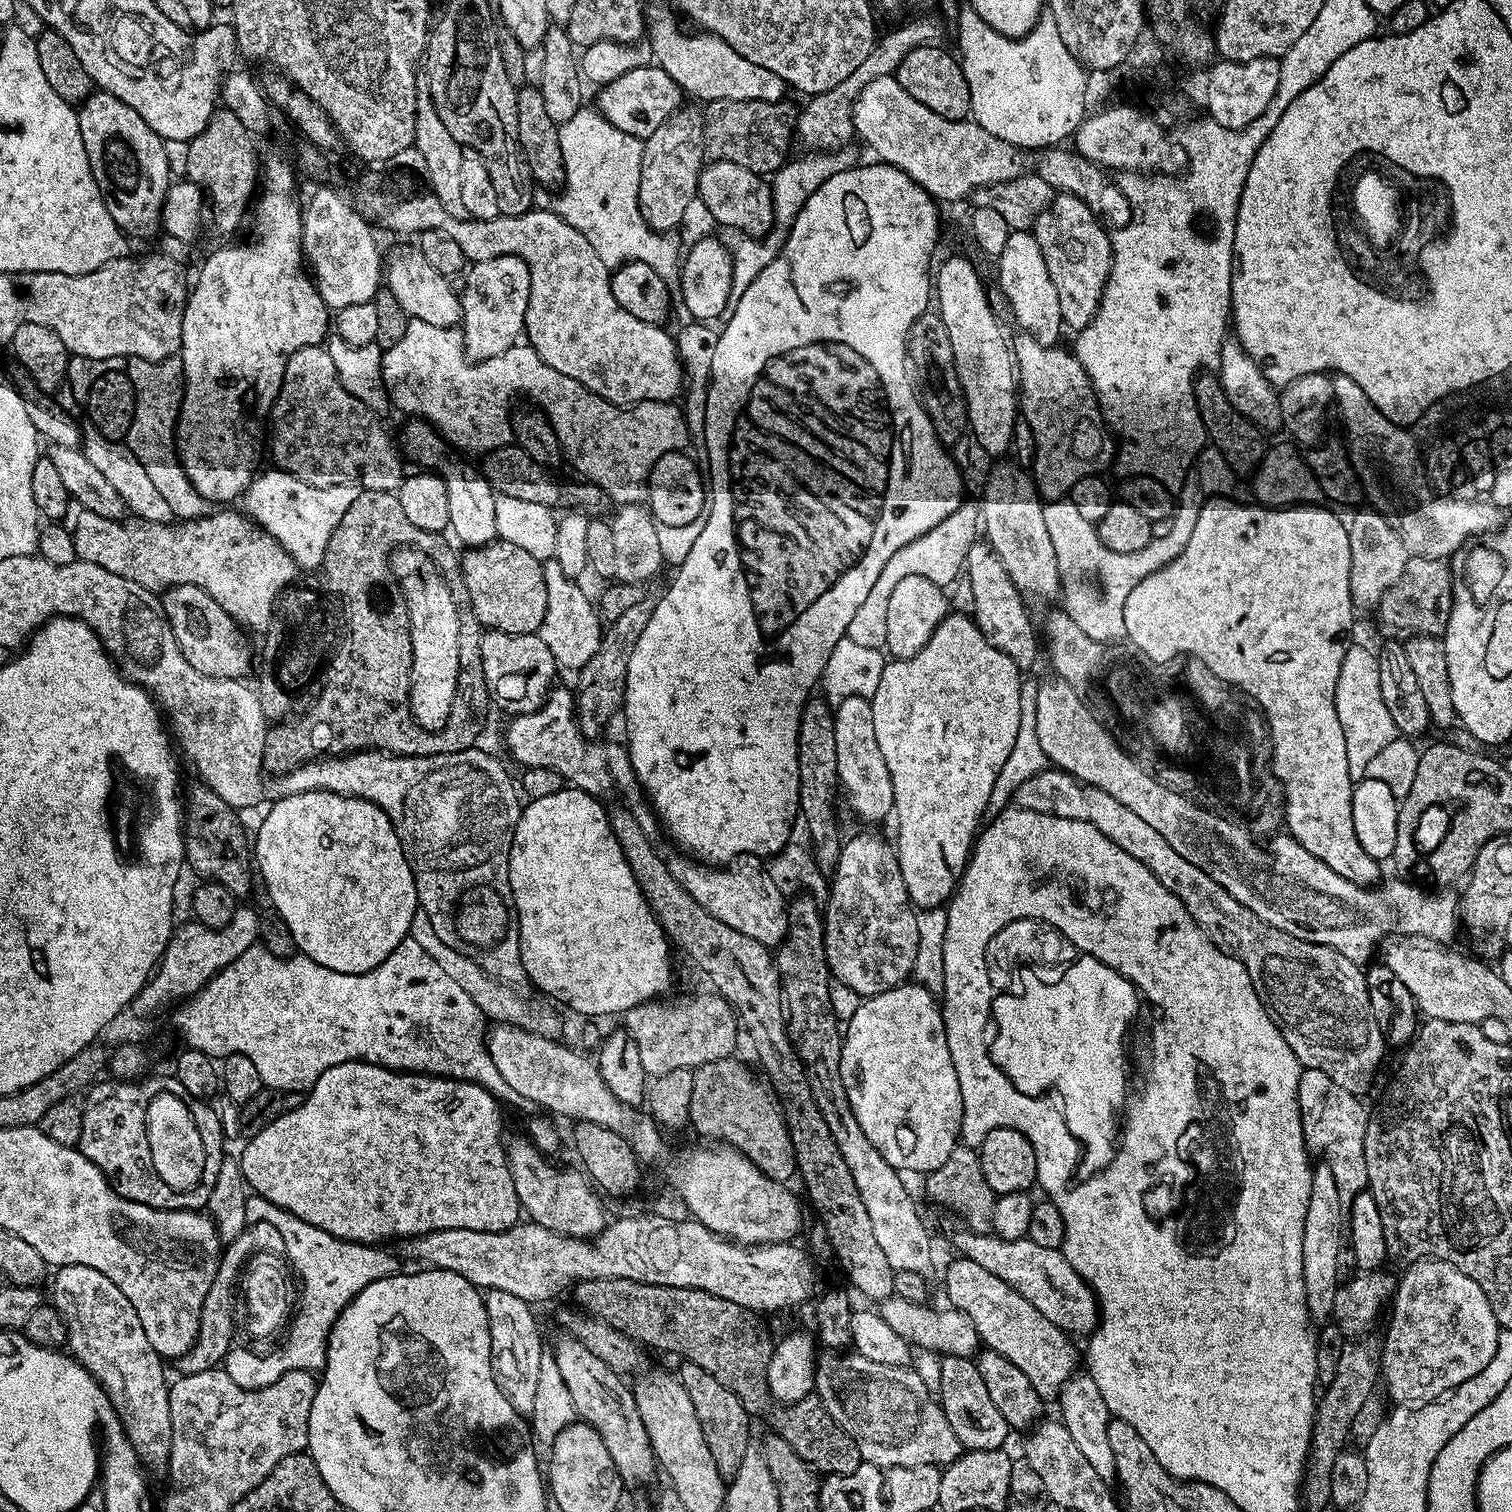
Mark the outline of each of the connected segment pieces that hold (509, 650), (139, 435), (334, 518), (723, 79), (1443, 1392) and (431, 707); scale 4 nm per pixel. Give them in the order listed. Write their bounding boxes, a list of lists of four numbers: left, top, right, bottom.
[[479,629,558,716],[126,359,206,521],[242,471,358,569],[646,7,786,102],[1378,1258,1502,1402],[390,546,462,732]]

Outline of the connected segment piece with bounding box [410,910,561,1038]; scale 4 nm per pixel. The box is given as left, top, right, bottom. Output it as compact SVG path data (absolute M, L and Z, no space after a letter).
M418 910L414 914L410 938L414 942L418 942L418 946L422 946L422 950L426 950L426 954L430 954L430 958L434 958L434 962L438 962L438 966L442 966L442 970L446 970L446 974L450 974L450 978L454 978L454 982L458 982L458 986L462 986L462 990L466 990L466 994L470 994L470 998L480 1007L481 1013L487 1019L489 1016L489 1021L517 1024L520 1028L536 1032L539 1036L556 1038L561 1035L559 1033L560 1020L550 1009L539 1008L538 1005L523 1000L516 993L519 991L513 985L503 984L501 980L496 980L493 976L487 976L470 957L462 955L450 946L446 946L446 942L442 942L442 938L438 938L438 934L434 934L434 926L430 926L430 918L423 910Z

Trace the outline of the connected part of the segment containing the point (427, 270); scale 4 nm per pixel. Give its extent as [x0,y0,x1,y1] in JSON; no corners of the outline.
[382,244,461,328]

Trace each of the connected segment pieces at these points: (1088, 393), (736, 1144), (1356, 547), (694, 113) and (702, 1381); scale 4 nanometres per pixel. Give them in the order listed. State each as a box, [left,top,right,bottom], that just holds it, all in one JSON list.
[[1011,334,1118,501],[689,1059,797,1181],[1347,510,1410,613],[638,107,706,234],[678,1362,750,1478]]

